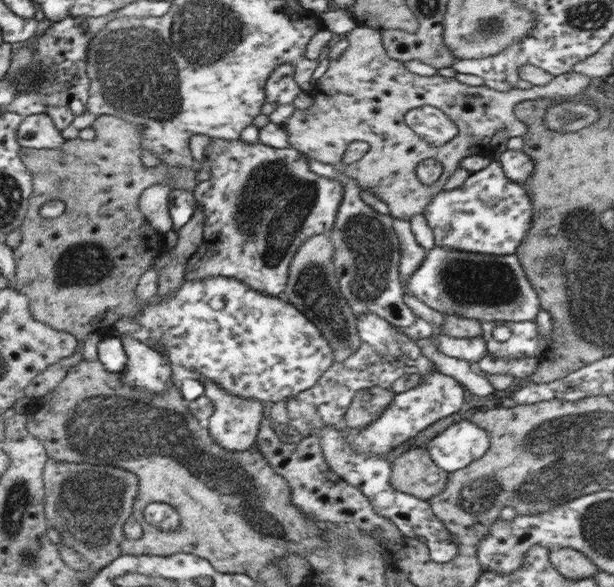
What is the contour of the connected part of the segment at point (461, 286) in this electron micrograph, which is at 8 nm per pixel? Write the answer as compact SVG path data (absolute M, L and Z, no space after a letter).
M436 247L426 251L426 258L416 273L403 285L403 292L412 293L424 304L442 314L464 315L477 321L530 322L541 309L537 290L527 278L519 258L515 254L474 254L460 252L447 247Z

